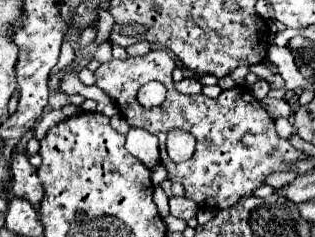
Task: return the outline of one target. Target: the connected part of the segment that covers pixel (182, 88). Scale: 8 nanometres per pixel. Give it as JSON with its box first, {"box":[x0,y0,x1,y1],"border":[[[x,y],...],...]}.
{"box":[175,77,203,95],"border":[[[185,77],[183,81],[175,83],[175,89],[177,89],[179,93],[187,93],[187,95],[191,95],[191,93],[199,93],[199,91],[203,89],[203,85],[201,85],[195,77]]]}

